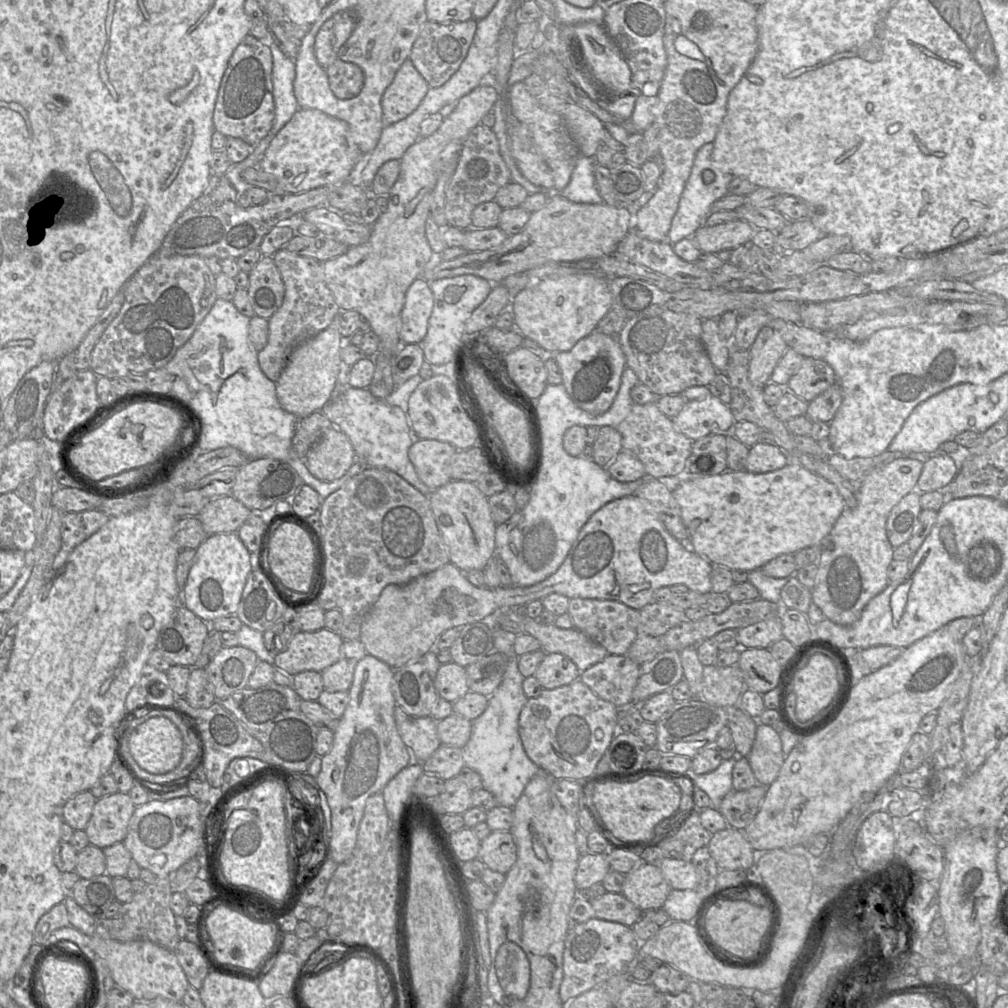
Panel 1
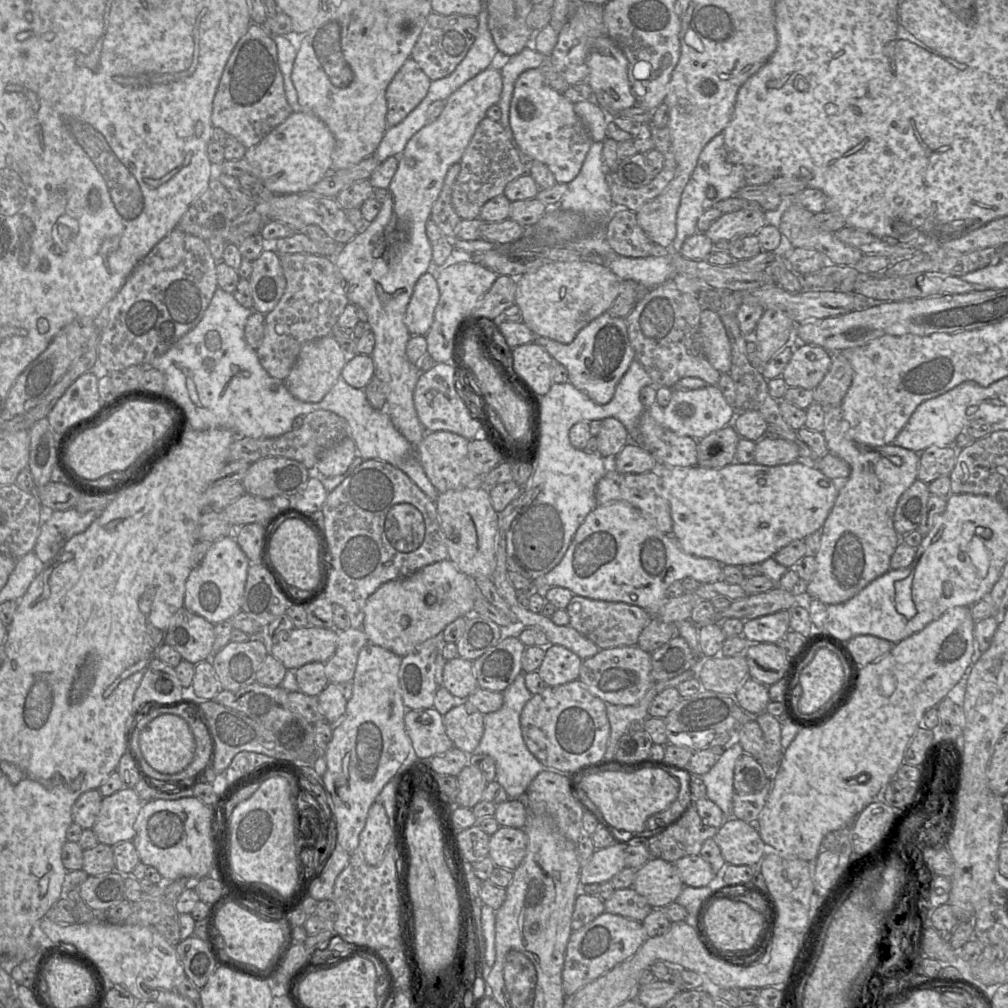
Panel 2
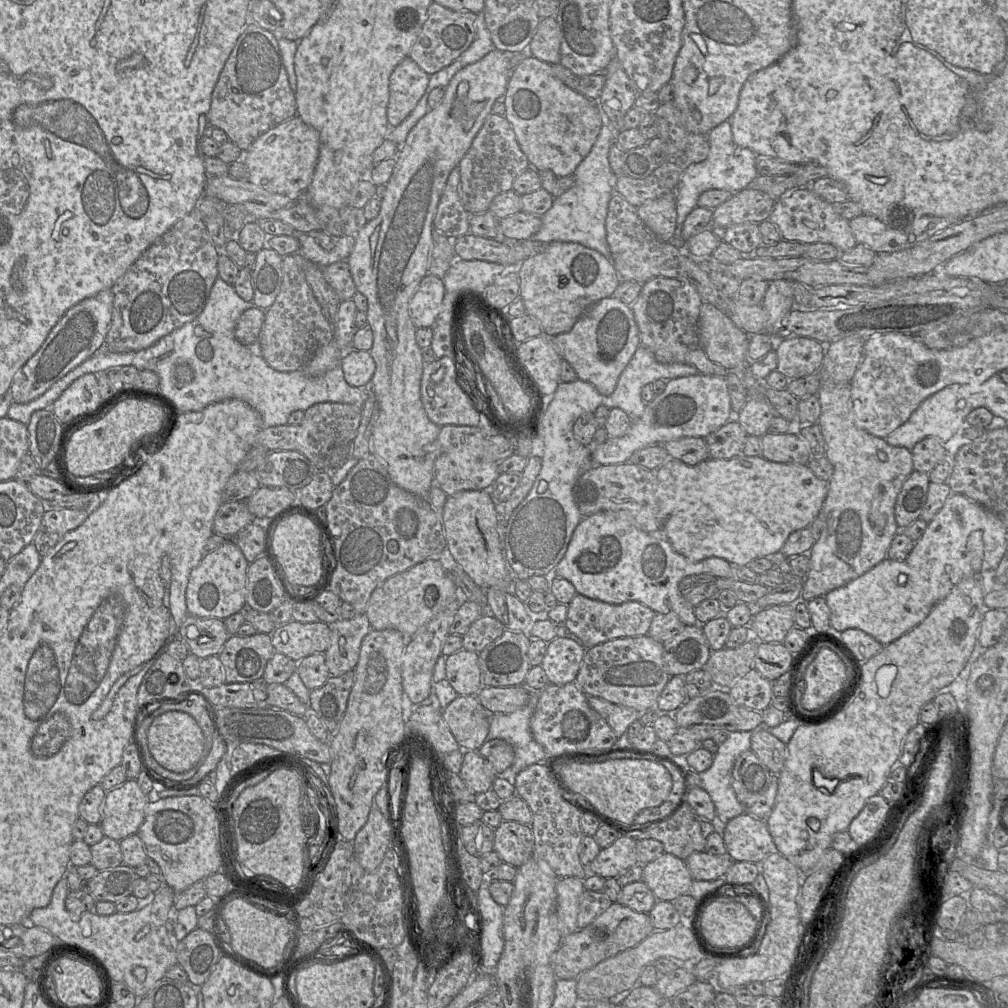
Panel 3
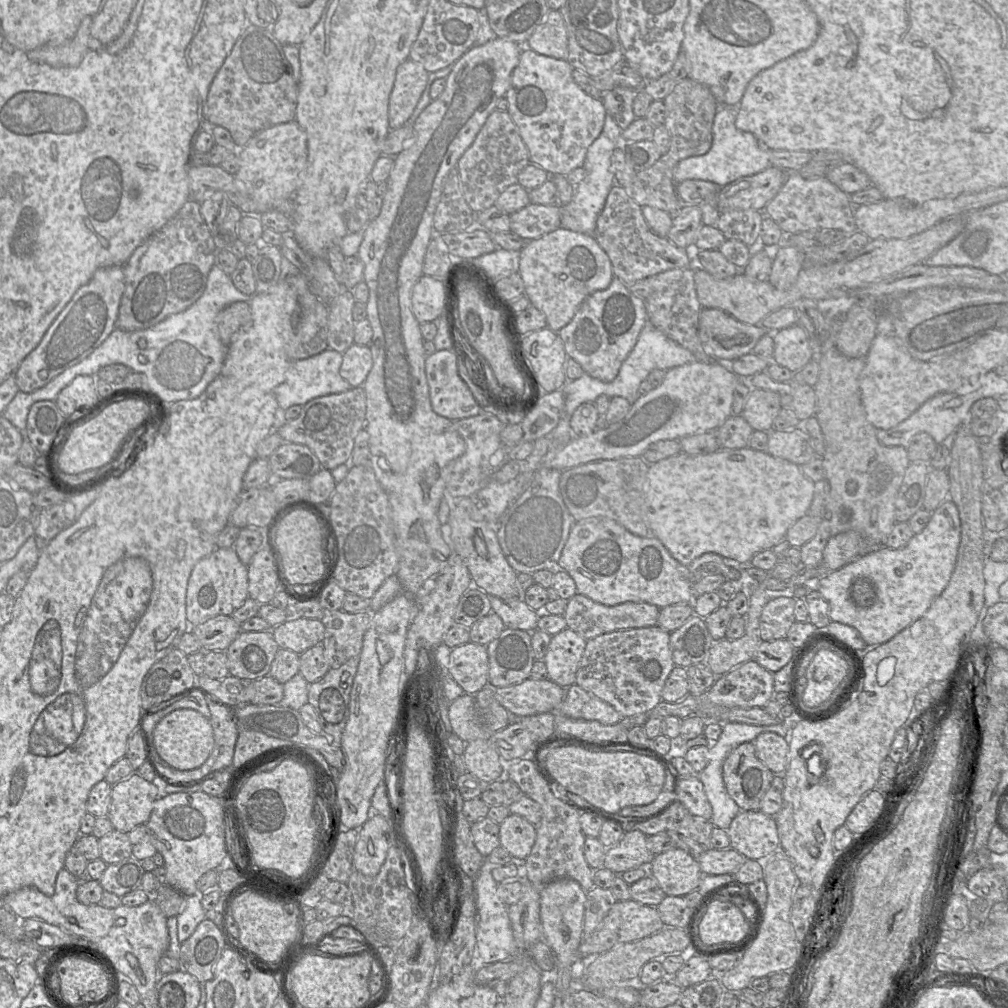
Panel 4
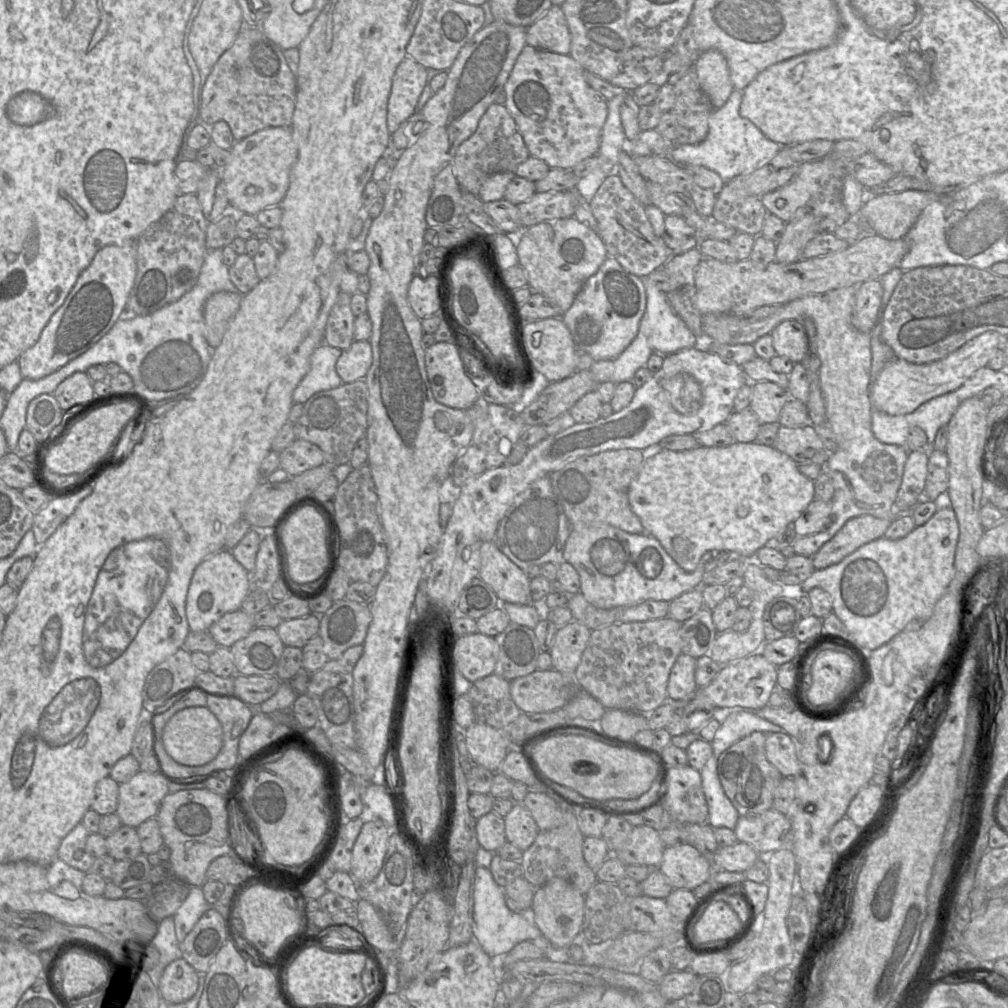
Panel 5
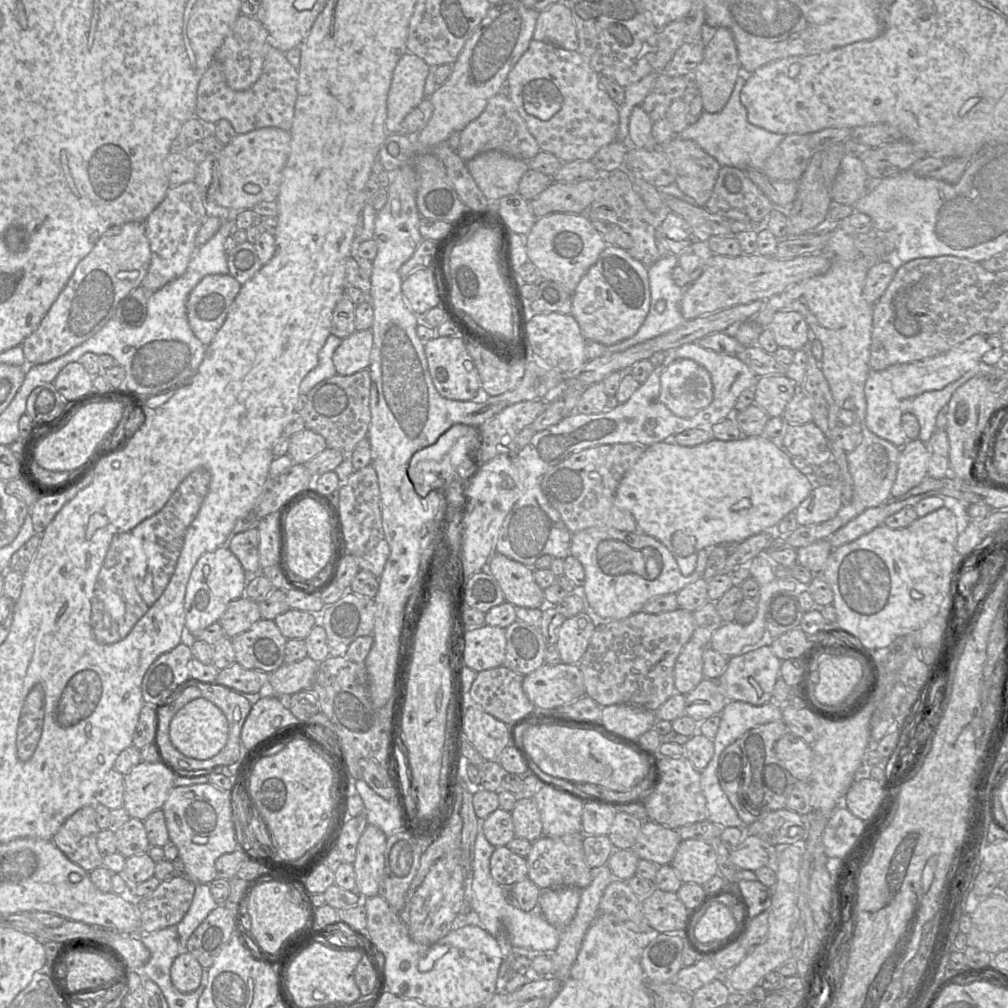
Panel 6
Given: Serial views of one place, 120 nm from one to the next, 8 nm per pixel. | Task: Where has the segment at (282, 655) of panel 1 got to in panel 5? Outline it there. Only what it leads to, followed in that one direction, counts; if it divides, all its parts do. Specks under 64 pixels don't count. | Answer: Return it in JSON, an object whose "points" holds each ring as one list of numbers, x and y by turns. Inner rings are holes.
{"points":[[310,613,303,617,284,619,275,629,285,646,303,648,312,637,319,634,320,616]]}

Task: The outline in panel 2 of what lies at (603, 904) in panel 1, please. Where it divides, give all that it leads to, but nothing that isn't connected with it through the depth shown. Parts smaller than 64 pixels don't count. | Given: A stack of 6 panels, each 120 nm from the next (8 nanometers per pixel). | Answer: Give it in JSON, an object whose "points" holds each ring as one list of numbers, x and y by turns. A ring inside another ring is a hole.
{"points":[[632,887,615,890,604,901,604,906,605,912,617,914,639,922,642,922,653,909,648,901]]}

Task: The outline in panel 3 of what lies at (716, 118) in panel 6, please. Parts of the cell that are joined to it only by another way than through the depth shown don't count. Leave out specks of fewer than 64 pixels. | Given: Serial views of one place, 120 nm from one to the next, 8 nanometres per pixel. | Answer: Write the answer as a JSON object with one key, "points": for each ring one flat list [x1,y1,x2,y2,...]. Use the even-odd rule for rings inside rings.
{"points":[[729,119,710,131,708,141,710,151,707,158,702,162,690,165,684,171,676,188,677,224,669,243,678,249,686,243,681,236,683,223,688,214,697,207,698,198,703,192,710,189,722,189,733,194,746,188,758,176,757,155,749,148,741,147,734,142]]}

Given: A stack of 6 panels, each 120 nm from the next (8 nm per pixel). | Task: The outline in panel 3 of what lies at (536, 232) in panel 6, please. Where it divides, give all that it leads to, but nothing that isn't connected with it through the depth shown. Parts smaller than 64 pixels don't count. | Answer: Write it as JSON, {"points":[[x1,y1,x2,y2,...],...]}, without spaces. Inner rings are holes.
{"points":[[551,242,540,254,524,260,519,270,520,294,527,314,535,318,547,337,569,332,577,320,594,304,613,296,619,276,611,259,601,253,574,242]]}

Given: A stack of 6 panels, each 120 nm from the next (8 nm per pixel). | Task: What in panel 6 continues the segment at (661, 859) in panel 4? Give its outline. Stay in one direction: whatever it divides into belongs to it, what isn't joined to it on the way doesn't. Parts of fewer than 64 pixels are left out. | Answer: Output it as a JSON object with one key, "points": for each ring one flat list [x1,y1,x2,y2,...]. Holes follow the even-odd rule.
{"points":[[682,840,670,865,683,883,708,882,717,874,717,855,712,846,703,840]]}

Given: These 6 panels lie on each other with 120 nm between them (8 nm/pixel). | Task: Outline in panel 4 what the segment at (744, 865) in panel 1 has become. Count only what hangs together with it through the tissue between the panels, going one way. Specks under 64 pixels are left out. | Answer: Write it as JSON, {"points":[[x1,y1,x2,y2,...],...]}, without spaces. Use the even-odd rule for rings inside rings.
{"points":[[760,810,740,811,726,832,731,848,746,859,765,861,780,850,775,818]]}

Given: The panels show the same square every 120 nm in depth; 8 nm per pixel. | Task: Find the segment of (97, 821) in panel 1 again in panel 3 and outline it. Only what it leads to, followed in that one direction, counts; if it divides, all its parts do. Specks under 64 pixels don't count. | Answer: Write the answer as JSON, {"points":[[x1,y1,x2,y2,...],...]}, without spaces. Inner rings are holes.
{"points":[[136,779,106,792,102,805,101,829,106,837,117,841,138,832,145,819,145,808,151,798,145,794]]}

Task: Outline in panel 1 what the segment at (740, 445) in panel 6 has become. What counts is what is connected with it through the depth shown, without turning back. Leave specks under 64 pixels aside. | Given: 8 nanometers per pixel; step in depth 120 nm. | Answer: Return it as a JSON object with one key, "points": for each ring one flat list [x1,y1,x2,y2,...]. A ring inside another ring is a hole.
{"points":[[789,462,781,469,766,473,725,471,699,478,688,478,684,474,672,495,680,506,681,518,688,531,688,546,713,565,744,572,761,569,782,554,795,554,803,548,820,546,845,509,836,487,798,462]]}

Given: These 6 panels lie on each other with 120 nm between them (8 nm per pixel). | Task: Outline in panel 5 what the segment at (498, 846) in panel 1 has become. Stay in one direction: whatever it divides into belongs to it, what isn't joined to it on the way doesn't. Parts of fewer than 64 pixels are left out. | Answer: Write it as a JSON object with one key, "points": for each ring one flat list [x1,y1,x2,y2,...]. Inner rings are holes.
{"points":[[515,803,504,817,506,841,522,851,535,841,540,830,530,811,522,804]]}

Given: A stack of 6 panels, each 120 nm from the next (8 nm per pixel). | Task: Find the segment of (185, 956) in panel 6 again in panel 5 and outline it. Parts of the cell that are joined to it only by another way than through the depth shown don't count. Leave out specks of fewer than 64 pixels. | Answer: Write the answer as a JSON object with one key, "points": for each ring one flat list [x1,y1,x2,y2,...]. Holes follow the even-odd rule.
{"points":[[182,957,172,961,159,978,162,999,171,1004,190,1000,196,993,199,973]]}

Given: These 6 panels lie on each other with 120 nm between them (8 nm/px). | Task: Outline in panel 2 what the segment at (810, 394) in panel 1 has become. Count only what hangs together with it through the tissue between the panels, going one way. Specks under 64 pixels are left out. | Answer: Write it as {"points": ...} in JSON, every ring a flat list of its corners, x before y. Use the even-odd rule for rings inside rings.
{"points":[[799,343,786,365,782,378,788,387,814,390,831,366,831,352,820,346]]}

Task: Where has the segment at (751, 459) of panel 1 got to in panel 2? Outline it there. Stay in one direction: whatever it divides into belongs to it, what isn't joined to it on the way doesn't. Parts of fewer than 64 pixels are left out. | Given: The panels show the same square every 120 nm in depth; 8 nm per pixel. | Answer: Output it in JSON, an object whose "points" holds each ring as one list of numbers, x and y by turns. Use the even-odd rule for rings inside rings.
{"points":[[761,438,756,442,754,463,779,466,800,460,798,446,783,438]]}

